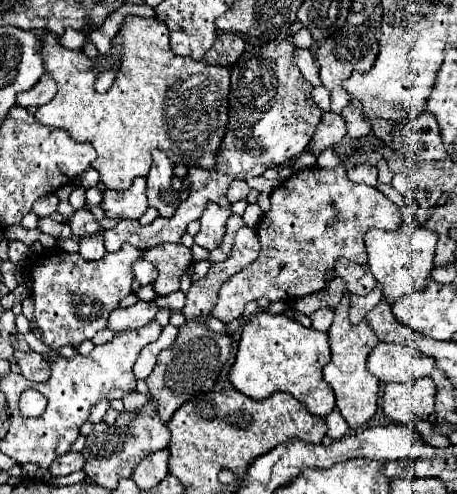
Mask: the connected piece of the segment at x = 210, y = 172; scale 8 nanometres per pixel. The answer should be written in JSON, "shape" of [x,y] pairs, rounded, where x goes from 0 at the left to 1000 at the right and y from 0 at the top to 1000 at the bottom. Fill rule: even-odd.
{"shape":[[[551,83],[538,87],[538,103],[508,140],[499,253],[486,294],[468,318],[468,338],[425,338],[411,346],[411,358],[420,366],[420,395],[394,411],[381,439],[346,439],[319,460],[293,443],[271,443],[254,460],[223,468],[232,508],[258,508],[271,492],[293,496],[306,508],[354,492],[389,492],[407,468],[407,455],[438,443],[451,407],[468,407],[486,423],[503,423],[495,387],[512,362],[565,358],[591,338],[630,338],[674,298],[705,237],[705,221],[683,209],[683,172],[648,136],[643,91],[630,83],[591,83],[573,91],[556,91]]]}

